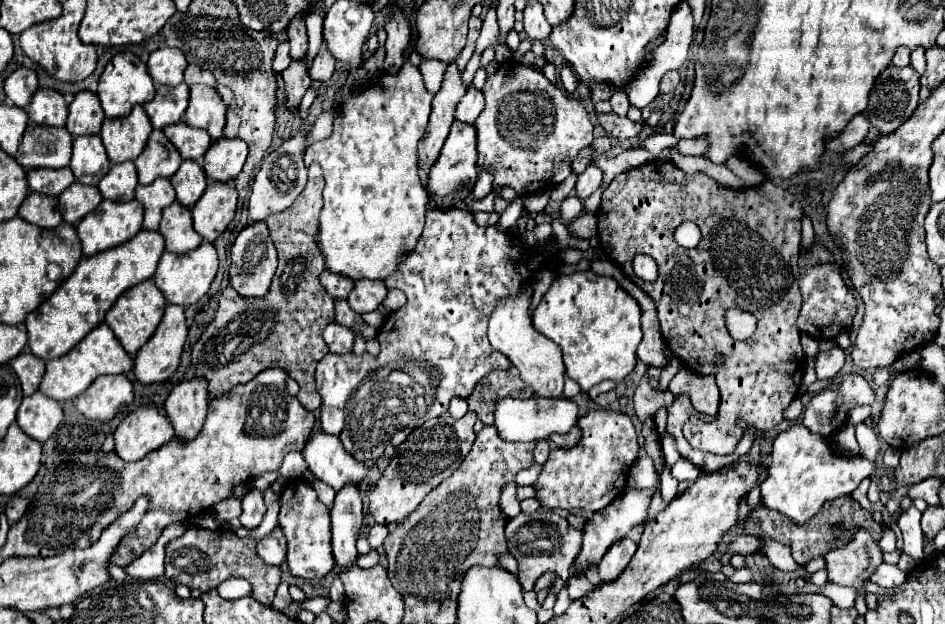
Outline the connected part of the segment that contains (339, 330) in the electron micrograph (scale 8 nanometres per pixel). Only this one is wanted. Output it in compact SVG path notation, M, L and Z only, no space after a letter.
M333 322L331 326L325 328L323 340L329 346L329 352L331 354L345 354L345 352L351 352L353 342L355 342L355 336L353 336L353 332L349 328L339 326L339 324Z

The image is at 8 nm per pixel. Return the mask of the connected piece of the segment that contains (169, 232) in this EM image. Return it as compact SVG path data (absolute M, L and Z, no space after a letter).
M173 202L163 210L159 232L165 236L165 250L173 254L191 252L203 242L203 238L193 230L191 210L179 202Z

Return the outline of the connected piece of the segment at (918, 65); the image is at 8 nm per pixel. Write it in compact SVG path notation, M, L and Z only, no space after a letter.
M915 48L911 52L911 68L915 68L915 72L919 76L923 76L923 72L925 72L925 58L923 58L923 54L925 54L923 48Z

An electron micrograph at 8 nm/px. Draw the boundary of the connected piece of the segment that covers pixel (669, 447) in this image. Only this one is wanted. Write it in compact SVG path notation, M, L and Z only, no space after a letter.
M669 434L663 436L663 456L665 456L665 466L669 466L669 468L681 458L679 452L677 452L677 448L675 448L675 440Z

